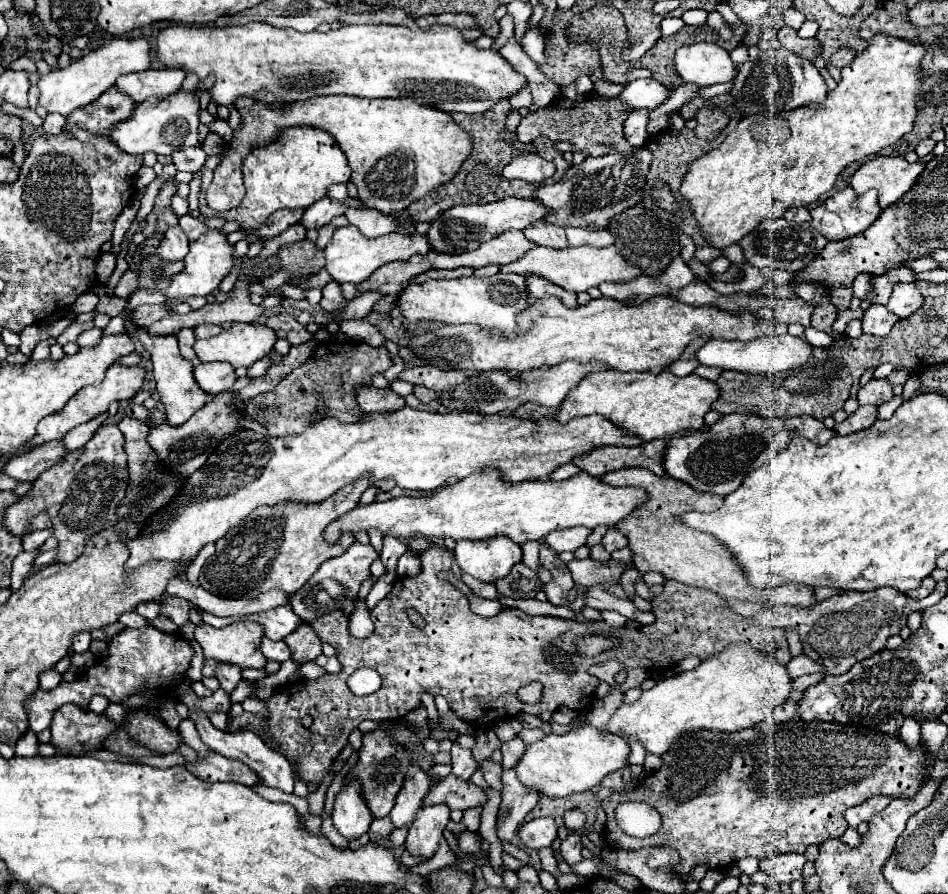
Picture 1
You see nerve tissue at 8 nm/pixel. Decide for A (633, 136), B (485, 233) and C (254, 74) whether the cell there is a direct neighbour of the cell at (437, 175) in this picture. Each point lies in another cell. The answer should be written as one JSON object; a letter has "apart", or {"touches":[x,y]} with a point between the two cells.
{"A":"apart","B":"apart","C":{"touches":[342,94]}}

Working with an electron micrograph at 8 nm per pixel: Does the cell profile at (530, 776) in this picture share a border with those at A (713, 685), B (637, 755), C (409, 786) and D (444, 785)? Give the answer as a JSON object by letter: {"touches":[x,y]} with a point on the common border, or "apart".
{"A":{"touches":[612,733]},"B":{"touches":[629,752]},"C":"apart","D":"apart"}

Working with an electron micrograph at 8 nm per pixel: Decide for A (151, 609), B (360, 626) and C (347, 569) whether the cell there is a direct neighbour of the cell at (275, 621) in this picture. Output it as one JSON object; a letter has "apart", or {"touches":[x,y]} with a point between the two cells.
{"A":"apart","B":"apart","C":{"touches":[295,612]}}

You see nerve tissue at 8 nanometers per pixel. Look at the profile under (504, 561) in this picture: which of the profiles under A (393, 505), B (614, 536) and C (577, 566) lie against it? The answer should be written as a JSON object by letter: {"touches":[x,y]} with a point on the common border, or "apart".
{"A":{"touches":[491,538]},"B":"apart","C":"apart"}

